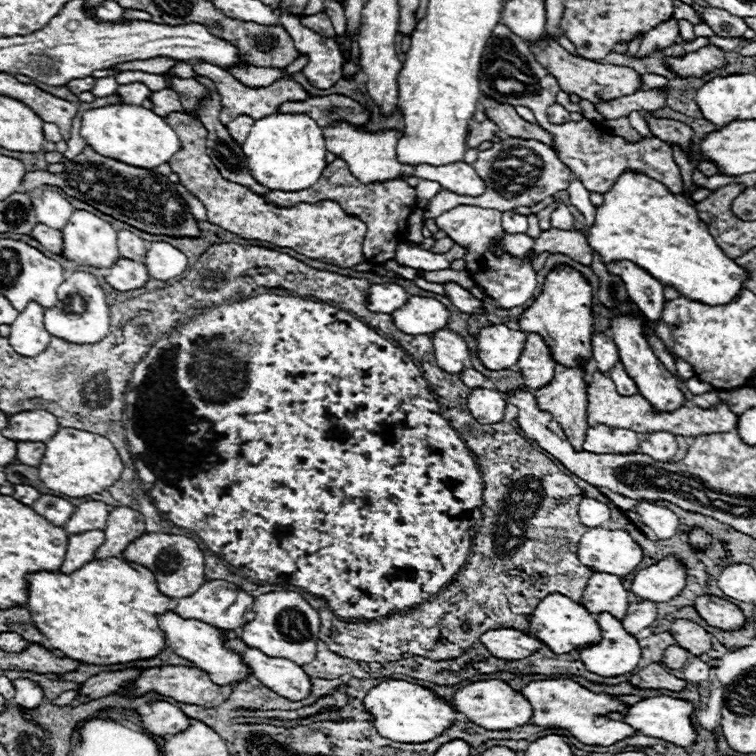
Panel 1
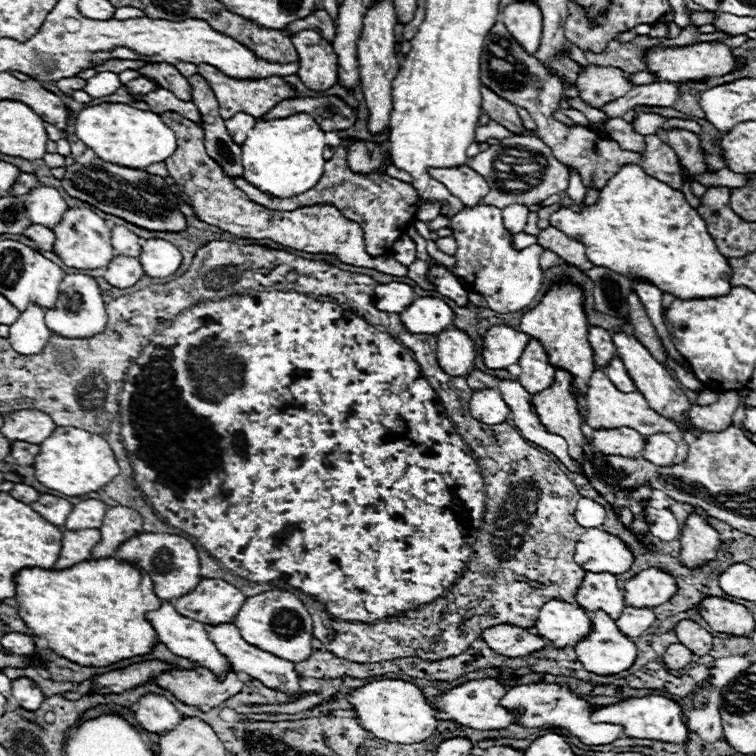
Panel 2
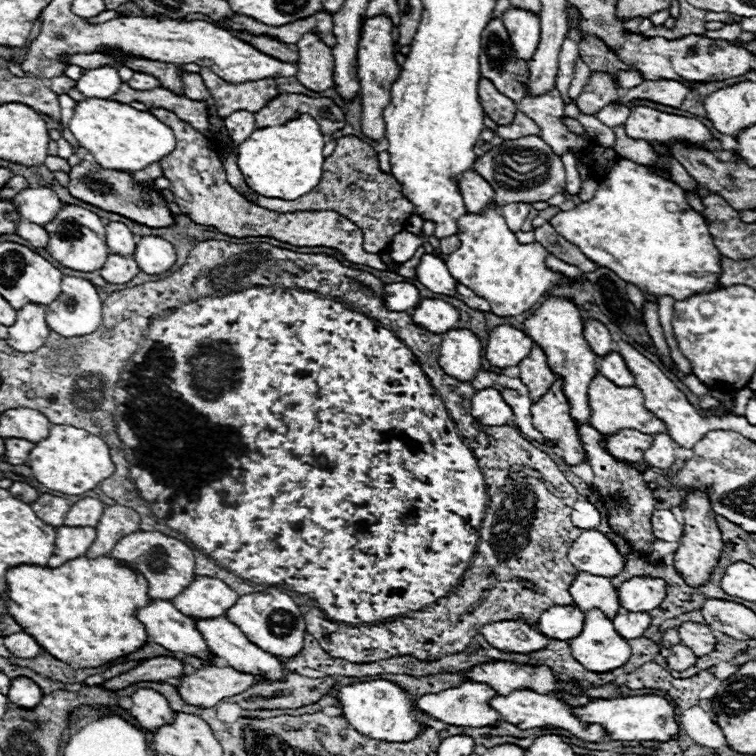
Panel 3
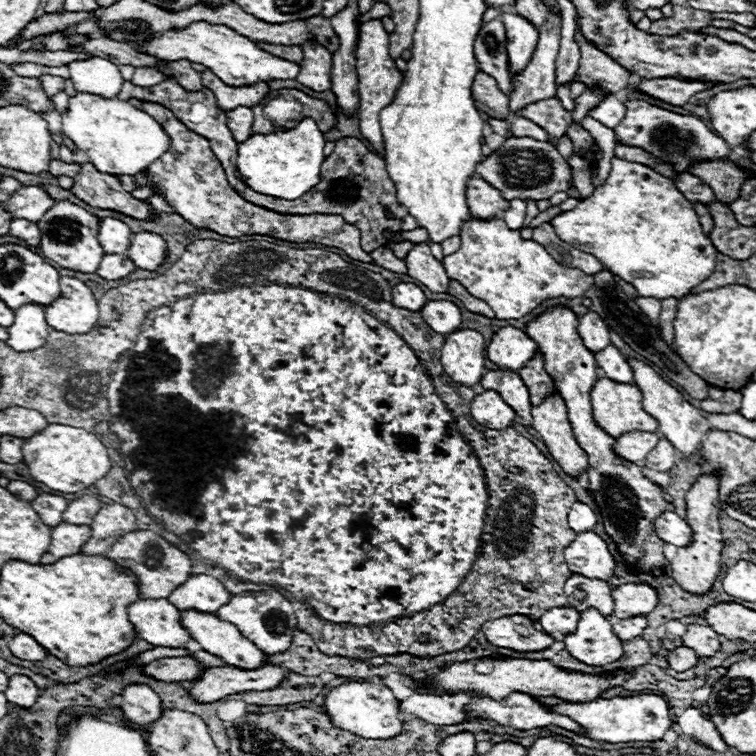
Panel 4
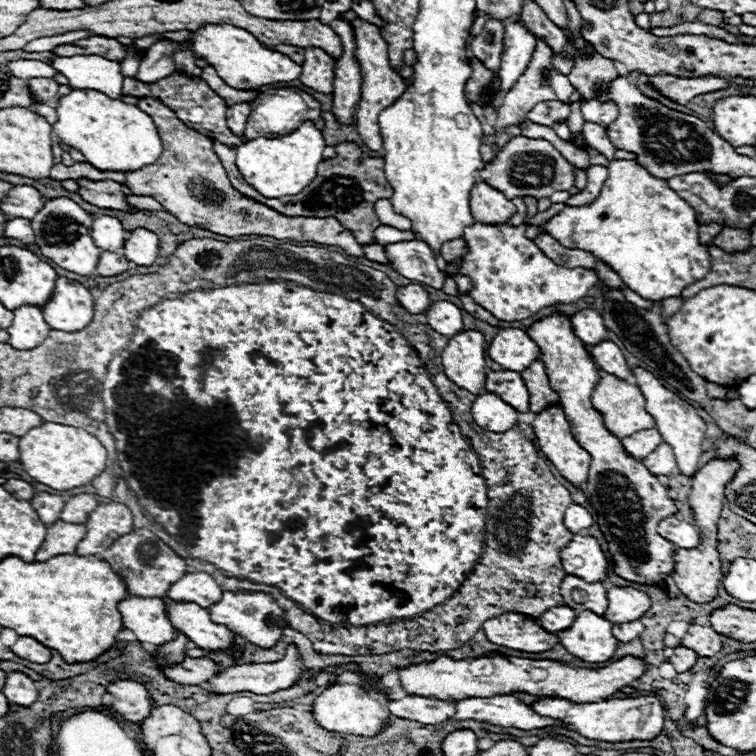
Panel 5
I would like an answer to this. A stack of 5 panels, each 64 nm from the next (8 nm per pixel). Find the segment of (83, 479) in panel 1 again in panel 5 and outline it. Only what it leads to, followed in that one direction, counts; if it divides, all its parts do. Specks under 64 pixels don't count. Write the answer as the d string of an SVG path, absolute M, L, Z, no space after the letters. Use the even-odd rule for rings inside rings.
M44 422L32 428L18 442L20 464L36 480L54 490L72 490L76 486L88 484L106 468L106 450L96 436L82 428L72 428L66 424Z

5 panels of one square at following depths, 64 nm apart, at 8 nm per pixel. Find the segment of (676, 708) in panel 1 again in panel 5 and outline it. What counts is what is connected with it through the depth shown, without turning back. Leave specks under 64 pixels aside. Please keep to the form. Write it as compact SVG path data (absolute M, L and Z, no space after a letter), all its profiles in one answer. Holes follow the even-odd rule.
M542 696L540 700L532 702L530 708L554 720L566 722L570 728L580 732L584 738L602 740L602 742L628 742L628 740L650 740L662 732L664 726L664 706L654 696L640 696L640 698L612 698L600 702L572 702L566 698L556 696Z

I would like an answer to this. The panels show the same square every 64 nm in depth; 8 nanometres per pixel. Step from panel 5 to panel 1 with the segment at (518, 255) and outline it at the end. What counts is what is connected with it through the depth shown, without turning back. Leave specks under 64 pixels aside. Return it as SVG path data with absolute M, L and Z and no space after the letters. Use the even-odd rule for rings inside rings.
M456 206L436 218L436 226L444 230L456 244L466 248L466 272L470 278L480 286L488 298L492 298L492 304L496 308L516 308L522 306L526 300L534 296L536 290L536 270L532 268L534 258L530 258L530 252L516 258L508 252L502 256L494 256L494 240L500 240L504 236L504 230L500 226L500 212L492 208L480 208L480 206Z

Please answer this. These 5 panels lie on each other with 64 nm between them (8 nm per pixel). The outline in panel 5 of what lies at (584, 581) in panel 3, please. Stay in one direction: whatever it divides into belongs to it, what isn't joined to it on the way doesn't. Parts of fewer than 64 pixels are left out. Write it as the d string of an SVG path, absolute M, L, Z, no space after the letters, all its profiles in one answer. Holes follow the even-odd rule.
M566 576L560 584L560 594L566 606L572 610L592 610L596 614L604 614L608 600L606 600L606 586L602 582L584 582L576 576Z

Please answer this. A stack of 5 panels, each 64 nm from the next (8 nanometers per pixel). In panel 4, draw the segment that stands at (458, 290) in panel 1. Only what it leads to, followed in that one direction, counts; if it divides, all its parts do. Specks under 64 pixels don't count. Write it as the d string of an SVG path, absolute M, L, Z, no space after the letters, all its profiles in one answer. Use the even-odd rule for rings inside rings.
M428 242L416 244L408 252L404 262L408 268L408 276L418 280L420 284L428 286L428 290L432 290L432 292L446 292L448 290L450 278L448 278L444 266L432 256Z

